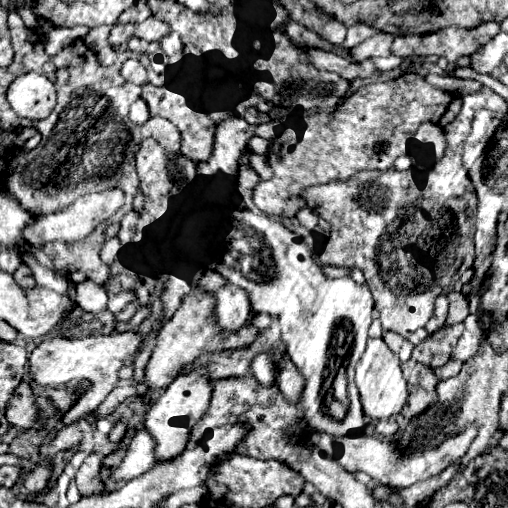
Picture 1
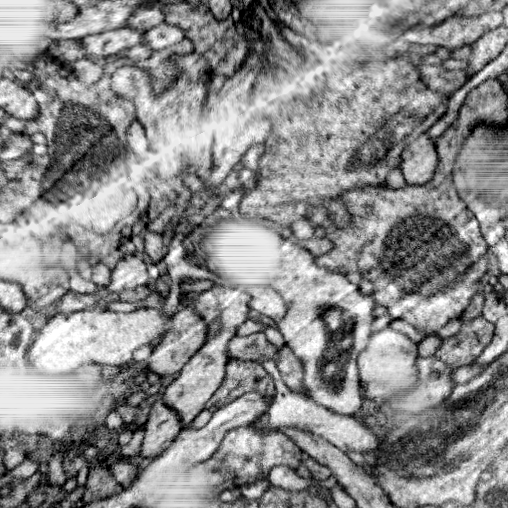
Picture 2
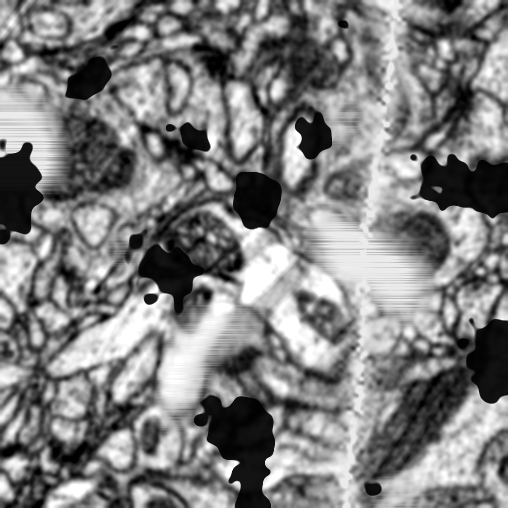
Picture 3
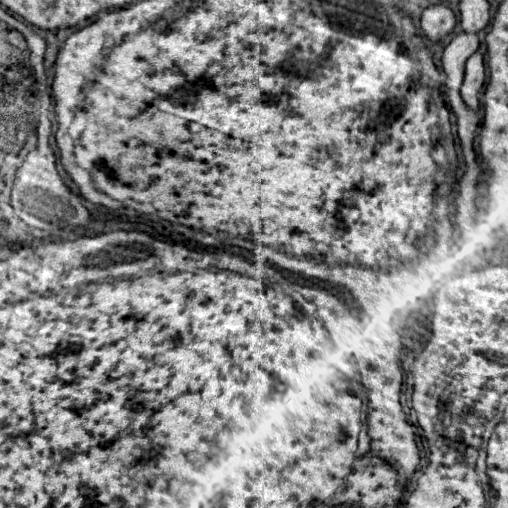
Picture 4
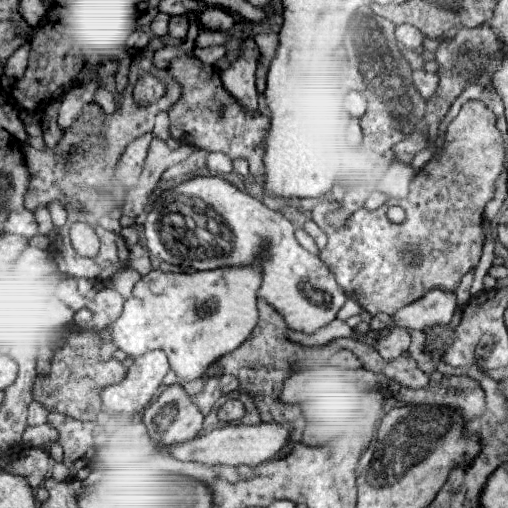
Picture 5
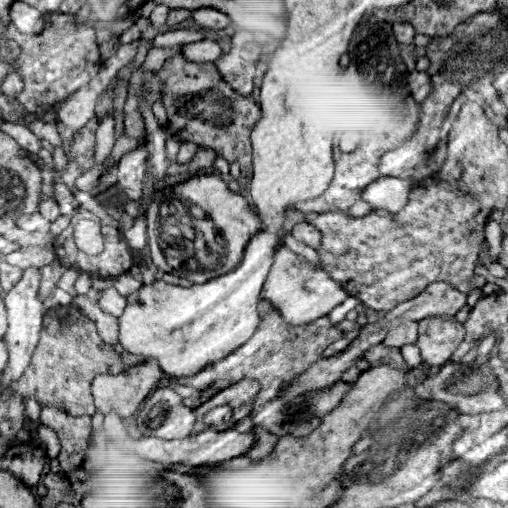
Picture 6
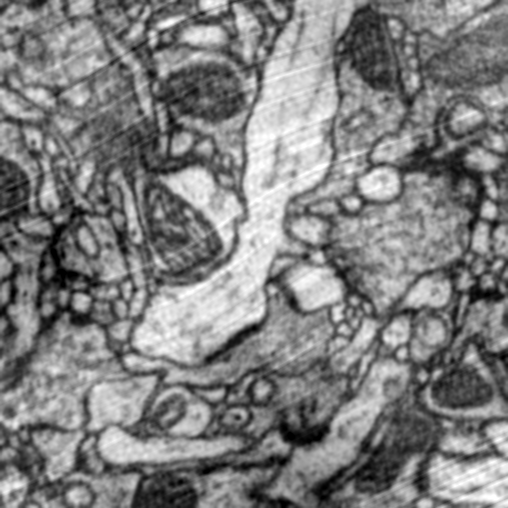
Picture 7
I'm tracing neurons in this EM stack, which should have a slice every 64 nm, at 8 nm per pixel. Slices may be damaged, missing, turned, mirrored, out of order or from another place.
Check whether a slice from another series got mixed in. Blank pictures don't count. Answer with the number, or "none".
4

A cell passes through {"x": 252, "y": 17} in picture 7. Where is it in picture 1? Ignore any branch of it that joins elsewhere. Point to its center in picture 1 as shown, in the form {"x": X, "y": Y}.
{"x": 231, "y": 140}

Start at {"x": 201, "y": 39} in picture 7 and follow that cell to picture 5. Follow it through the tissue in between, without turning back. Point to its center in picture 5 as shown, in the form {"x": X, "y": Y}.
{"x": 210, "y": 56}

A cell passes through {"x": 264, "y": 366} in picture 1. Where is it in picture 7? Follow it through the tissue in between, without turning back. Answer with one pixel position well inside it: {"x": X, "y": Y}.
{"x": 120, "y": 449}

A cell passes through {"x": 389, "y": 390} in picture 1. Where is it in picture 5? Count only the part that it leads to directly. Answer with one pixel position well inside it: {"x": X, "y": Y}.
{"x": 395, "y": 344}

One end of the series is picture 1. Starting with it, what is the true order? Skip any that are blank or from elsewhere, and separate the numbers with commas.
1, 2, 3, 5, 6, 7

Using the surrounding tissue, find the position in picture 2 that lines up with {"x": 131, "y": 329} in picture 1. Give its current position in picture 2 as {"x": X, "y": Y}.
{"x": 140, "y": 314}

